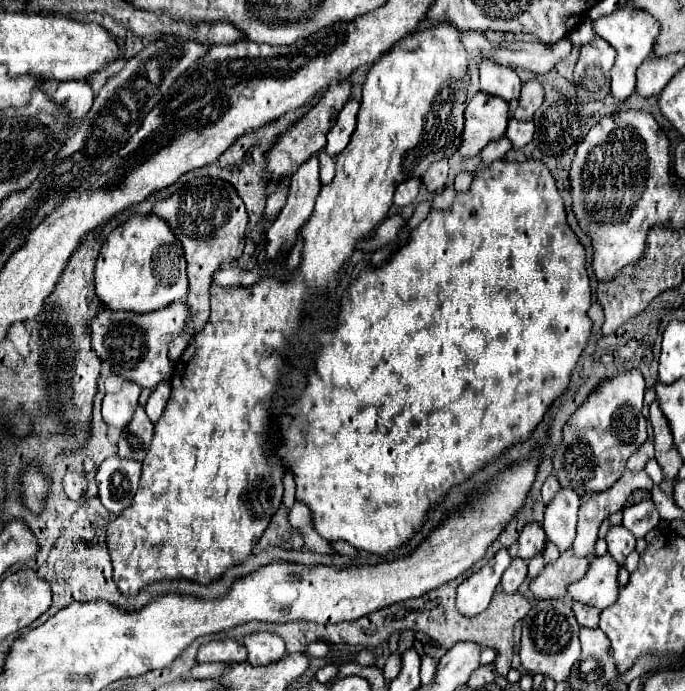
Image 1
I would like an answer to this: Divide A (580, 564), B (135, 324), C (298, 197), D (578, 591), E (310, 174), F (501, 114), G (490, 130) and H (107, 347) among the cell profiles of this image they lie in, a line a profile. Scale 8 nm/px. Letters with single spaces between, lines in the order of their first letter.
A
B H
C E
D
F G

